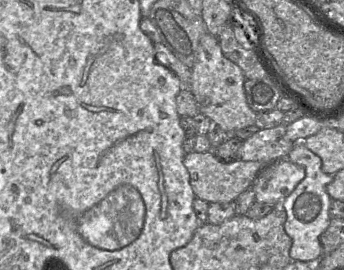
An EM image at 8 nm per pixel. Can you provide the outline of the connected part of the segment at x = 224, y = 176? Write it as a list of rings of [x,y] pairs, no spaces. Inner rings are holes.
[[[213,151],[191,152],[184,157],[184,165],[190,175],[190,184],[196,197],[213,202],[233,202],[243,191],[252,187],[255,178],[265,164],[259,161],[236,159],[231,162],[219,160]]]

